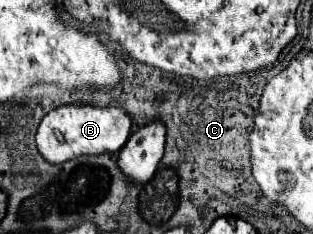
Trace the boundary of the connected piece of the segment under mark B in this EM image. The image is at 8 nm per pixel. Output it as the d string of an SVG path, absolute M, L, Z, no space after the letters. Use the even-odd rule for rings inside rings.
M61 105L47 113L37 131L37 149L49 163L63 163L79 155L115 153L131 135L131 117L121 107L99 107L99 105Z

